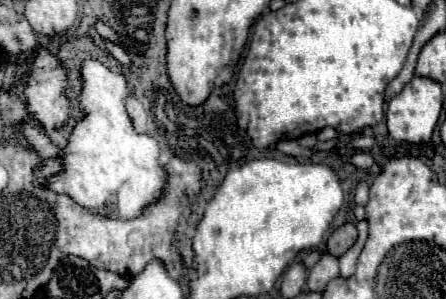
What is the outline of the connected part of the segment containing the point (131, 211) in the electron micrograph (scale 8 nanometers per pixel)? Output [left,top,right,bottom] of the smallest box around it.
[43,60,165,218]

